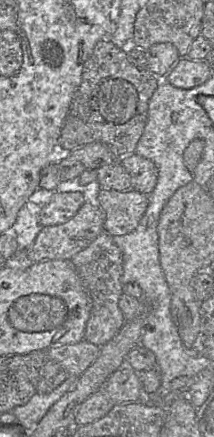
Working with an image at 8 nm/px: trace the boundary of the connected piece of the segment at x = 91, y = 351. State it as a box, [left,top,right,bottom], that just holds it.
[47,340,100,377]

